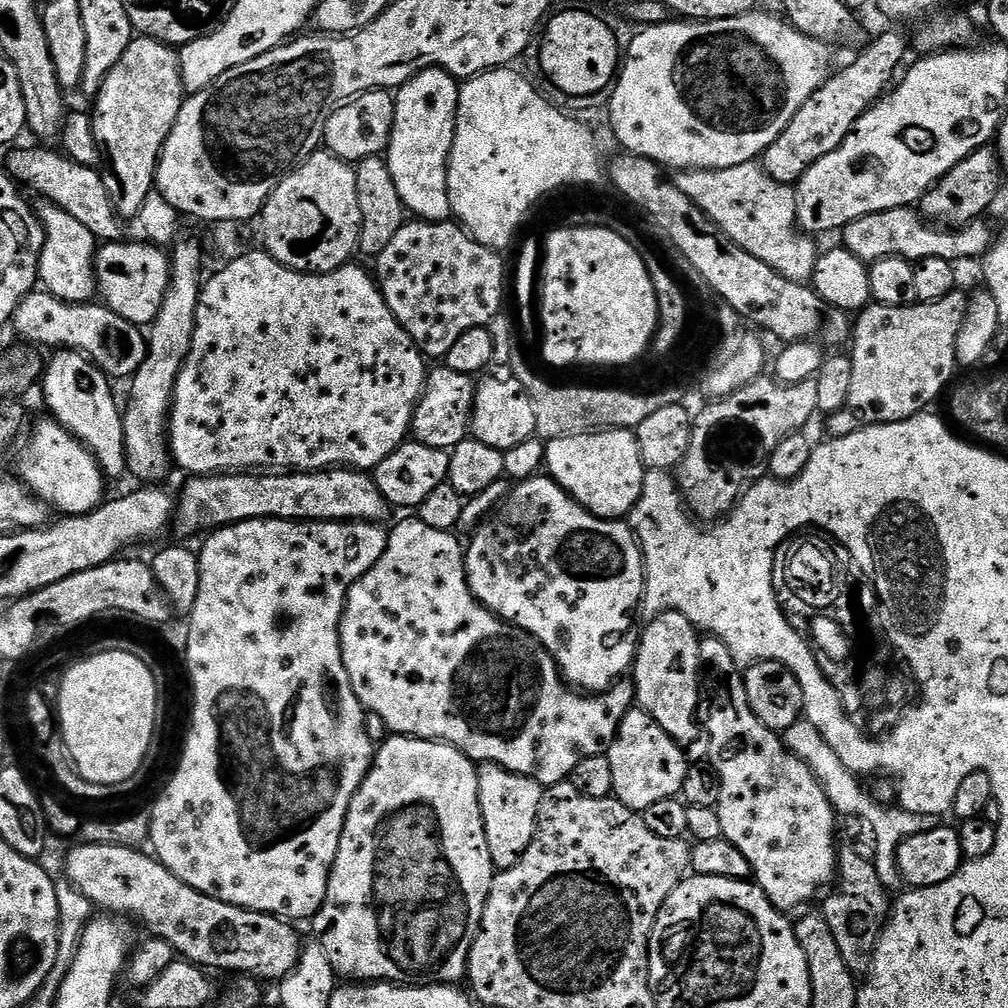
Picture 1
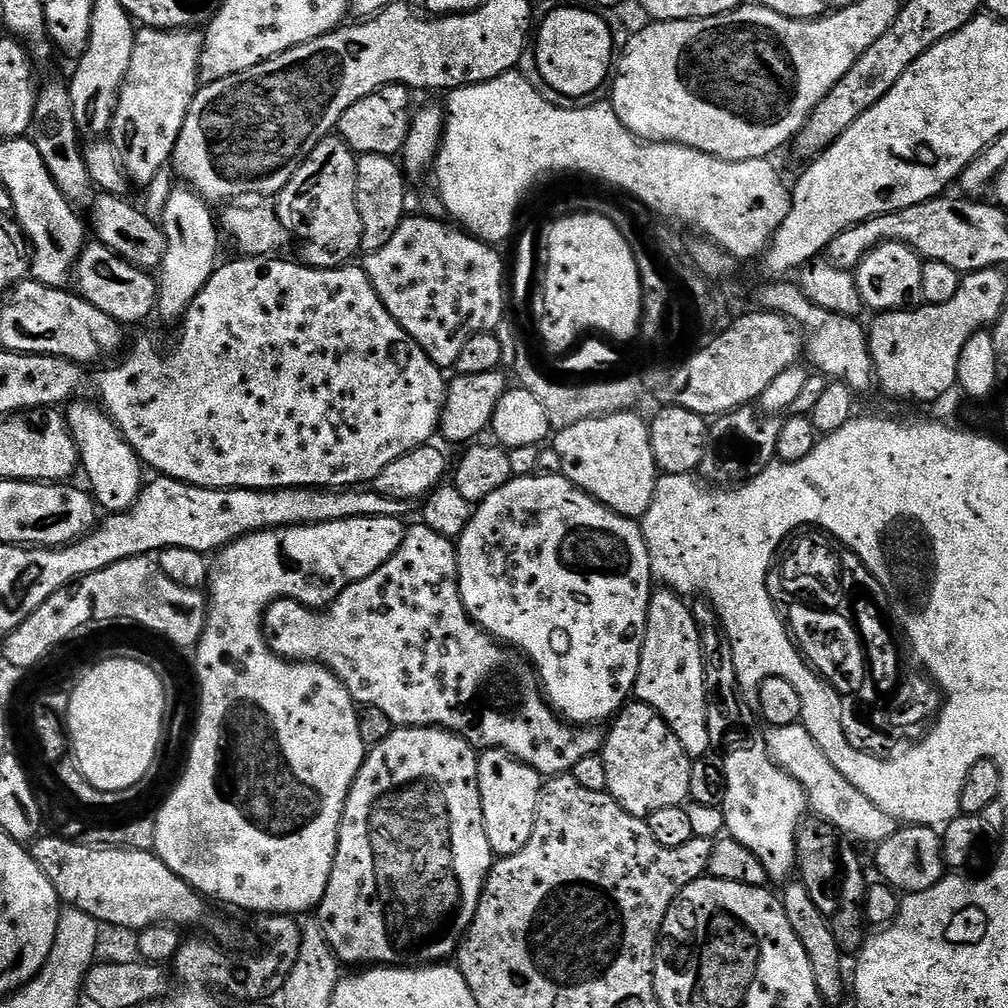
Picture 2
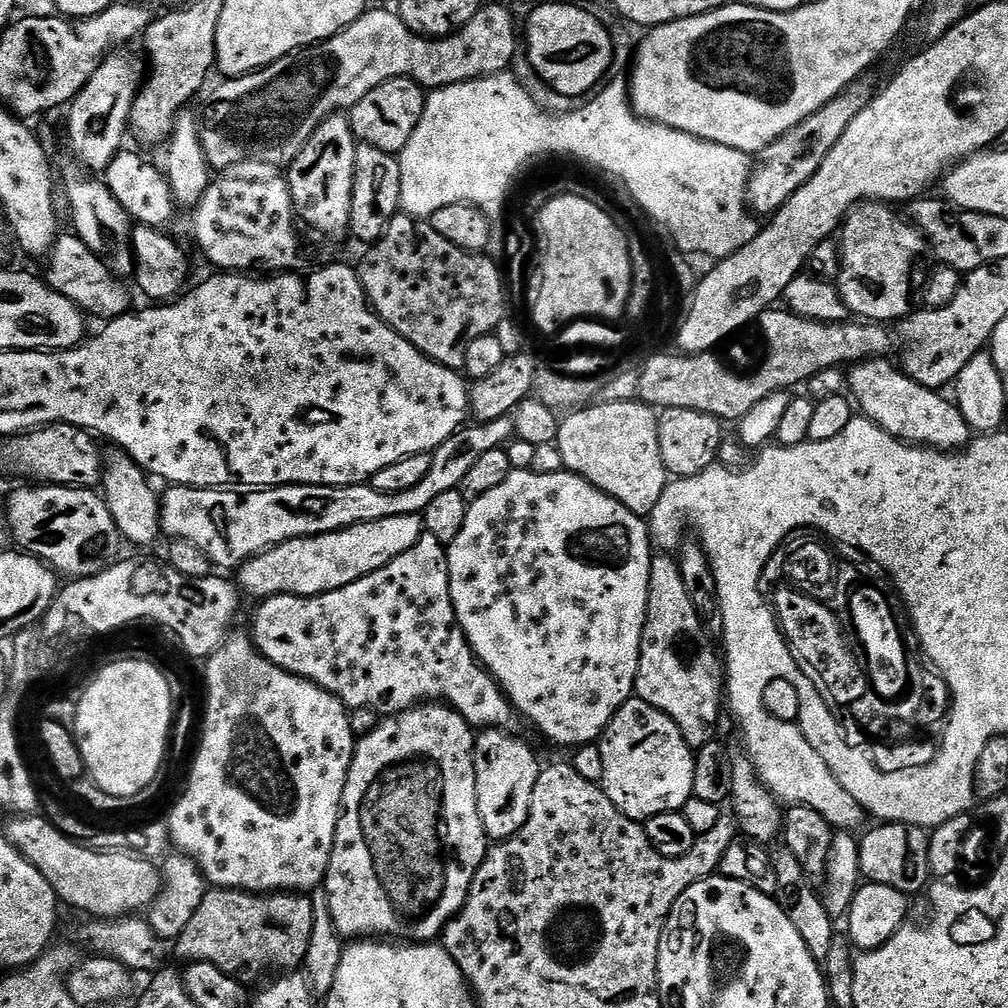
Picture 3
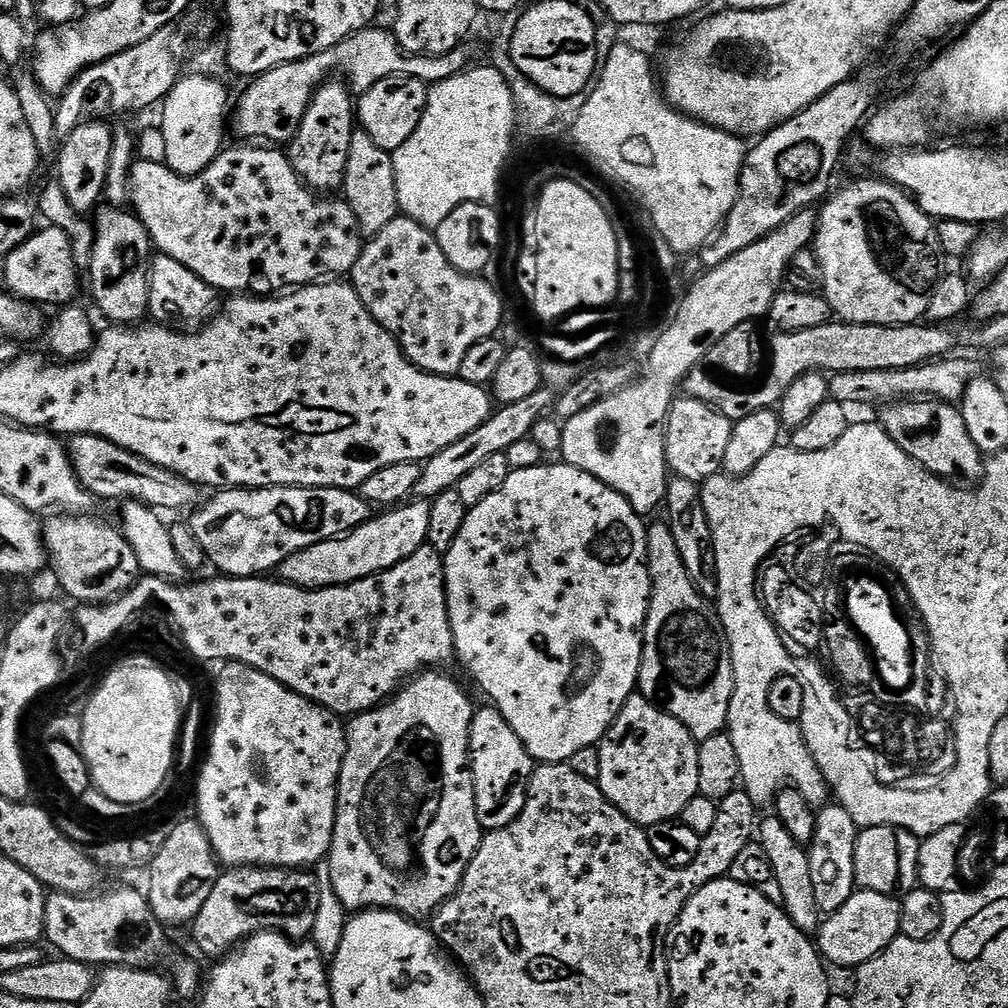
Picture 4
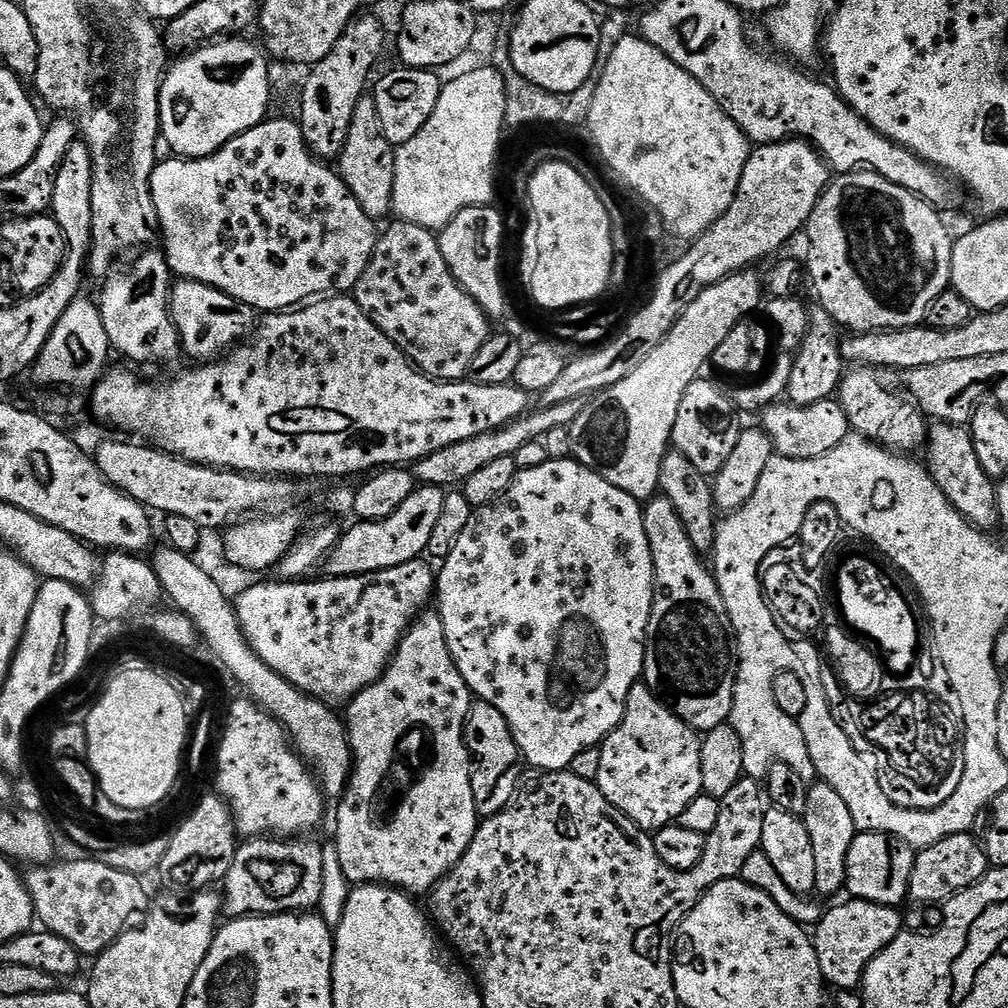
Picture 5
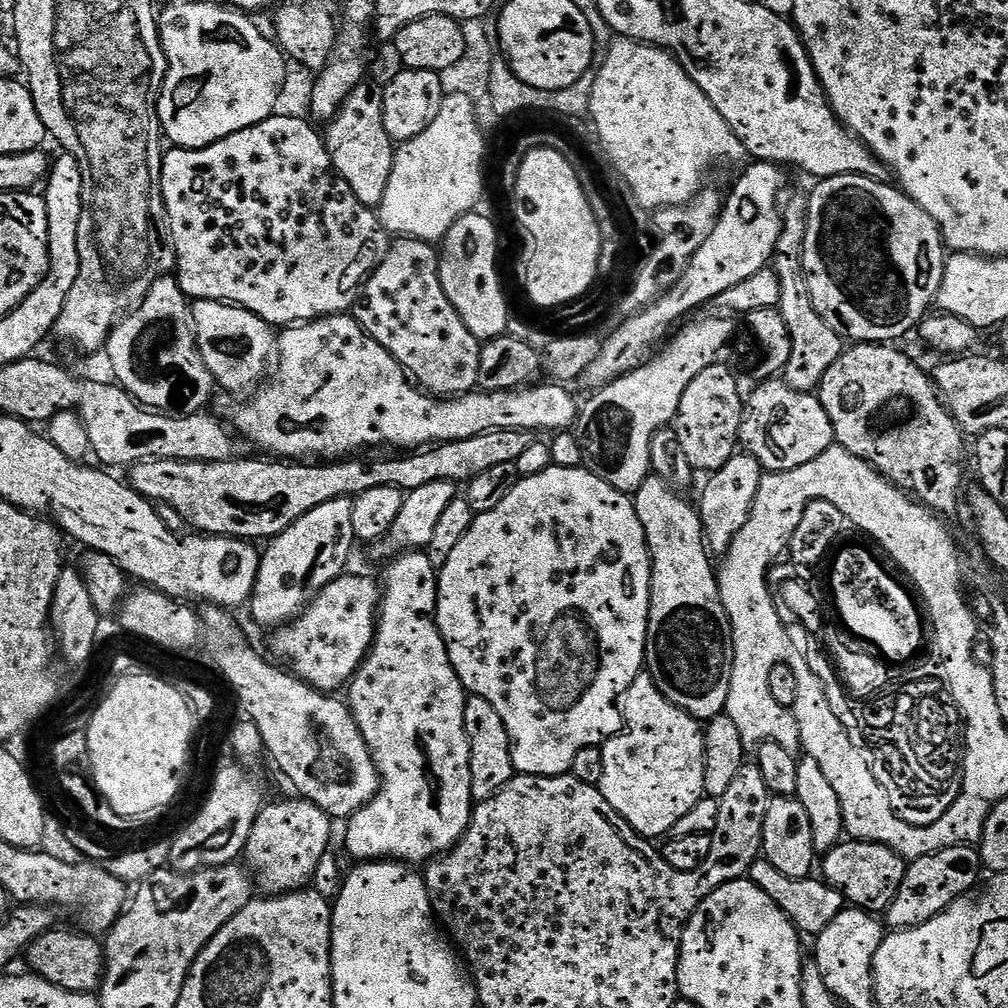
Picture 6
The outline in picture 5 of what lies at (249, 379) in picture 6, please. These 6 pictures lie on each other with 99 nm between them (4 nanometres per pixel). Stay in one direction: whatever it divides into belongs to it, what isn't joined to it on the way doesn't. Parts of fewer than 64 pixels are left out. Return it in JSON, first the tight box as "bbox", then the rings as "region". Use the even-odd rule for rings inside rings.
{"bbox":[168,279,258,362],"region":[[[177,279],[172,286],[172,295],[168,297],[168,308],[172,311],[172,321],[180,335],[183,355],[189,356],[192,362],[215,362],[221,359],[225,353],[237,347],[238,342],[247,341],[255,332],[258,323],[256,309],[240,304],[230,298],[230,294],[197,280]]]}

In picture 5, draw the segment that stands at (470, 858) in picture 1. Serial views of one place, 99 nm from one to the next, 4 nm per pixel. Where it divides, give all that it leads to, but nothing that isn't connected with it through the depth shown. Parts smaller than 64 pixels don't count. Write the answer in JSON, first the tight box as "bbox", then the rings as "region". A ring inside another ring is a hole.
{"bbox":[334,610,478,898],"region":[[[425,610],[412,621],[408,631],[400,637],[400,644],[388,663],[388,668],[366,690],[362,690],[346,706],[346,729],[348,744],[352,752],[351,776],[348,786],[339,801],[340,809],[336,812],[336,837],[334,843],[338,850],[338,862],[342,862],[342,874],[346,874],[349,885],[383,884],[389,888],[398,888],[402,892],[420,898],[420,895],[431,893],[432,889],[445,874],[455,866],[466,854],[470,842],[474,838],[478,827],[478,817],[474,806],[474,790],[472,789],[472,765],[473,757],[468,750],[468,744],[464,741],[464,724],[468,721],[468,711],[474,697],[472,691],[466,686],[450,650],[446,646],[446,634],[442,626],[442,618],[439,611]]]}

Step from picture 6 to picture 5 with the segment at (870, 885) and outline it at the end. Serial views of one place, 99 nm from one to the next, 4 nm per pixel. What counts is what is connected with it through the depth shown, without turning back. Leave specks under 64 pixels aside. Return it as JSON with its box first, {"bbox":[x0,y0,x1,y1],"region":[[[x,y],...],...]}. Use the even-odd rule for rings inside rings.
{"bbox":[844,832,917,909],"region":[[[857,832],[850,844],[849,853],[846,856],[846,878],[844,887],[847,895],[854,900],[874,902],[878,906],[890,906],[899,909],[900,903],[908,900],[910,890],[910,874],[914,871],[917,849],[911,848],[898,837],[881,832]]]}

